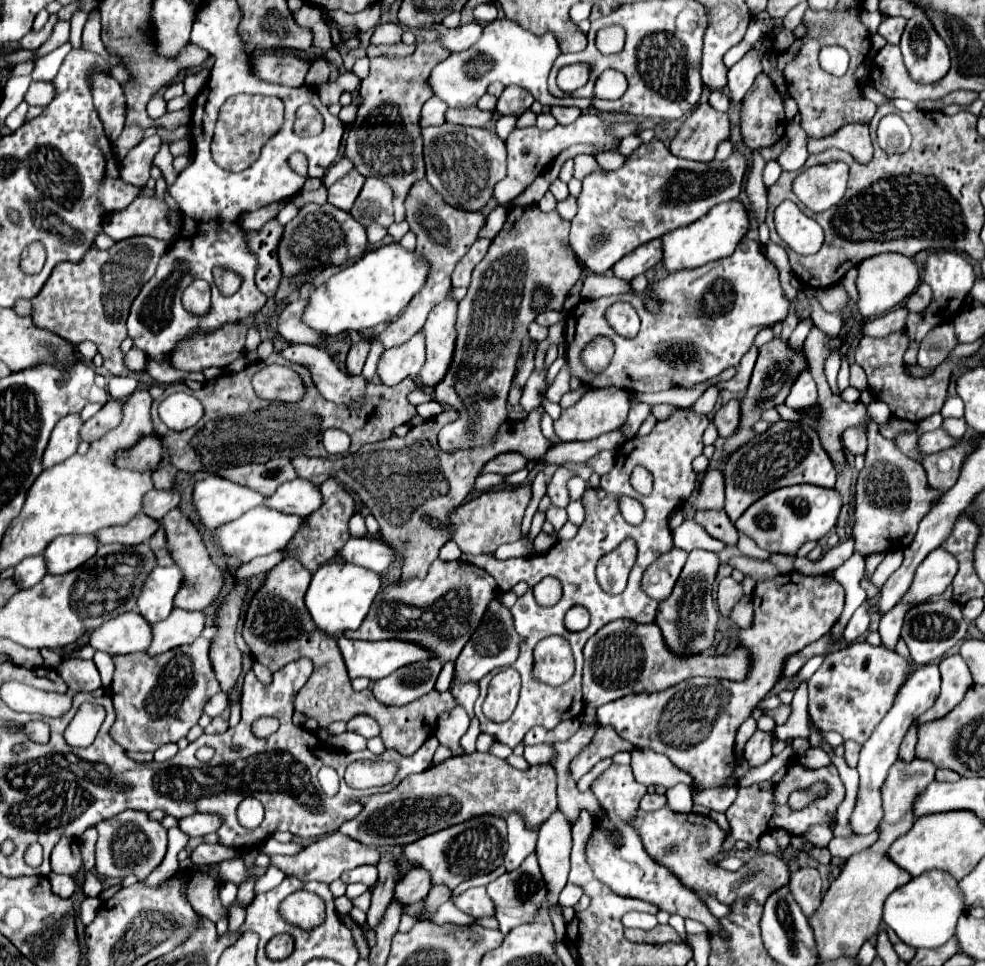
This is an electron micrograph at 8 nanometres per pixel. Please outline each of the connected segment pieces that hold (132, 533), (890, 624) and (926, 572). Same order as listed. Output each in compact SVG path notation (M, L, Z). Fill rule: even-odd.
M139 513L135 515L127 525L115 525L115 527L107 527L103 531L97 531L97 539L99 543L127 543L127 545L139 545L143 541L149 541L151 535L159 529L159 521L155 521L153 517Z
M899 601L891 611L887 611L887 615L881 617L881 623L879 623L879 633L881 633L881 641L885 647L895 647L897 639L899 639L899 631L901 631L901 625L903 625L903 617L909 609L913 609L917 603L903 603Z
M935 549L927 555L927 559L919 565L911 591L903 597L903 601L927 601L941 595L953 581L959 563L945 549Z

